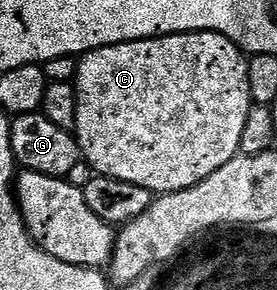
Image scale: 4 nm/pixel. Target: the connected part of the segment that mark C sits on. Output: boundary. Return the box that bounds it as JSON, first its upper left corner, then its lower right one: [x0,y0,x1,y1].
[74,33,254,195]

